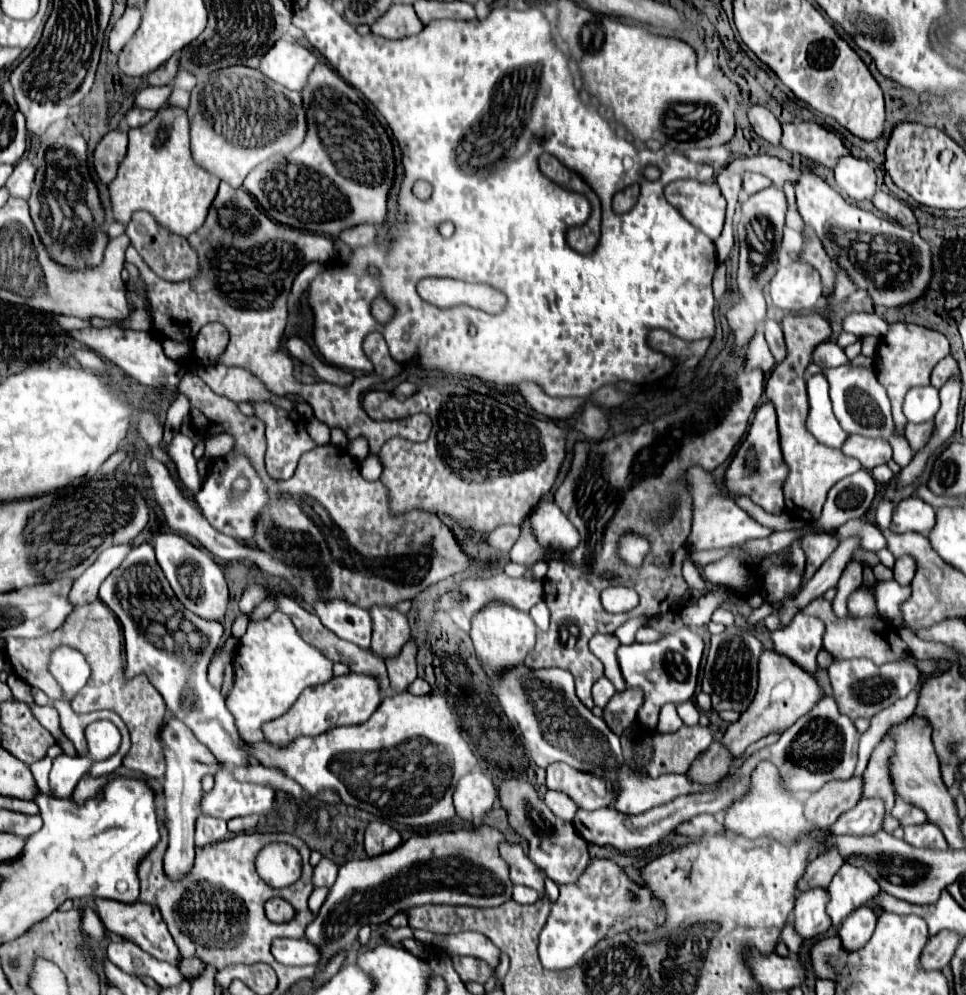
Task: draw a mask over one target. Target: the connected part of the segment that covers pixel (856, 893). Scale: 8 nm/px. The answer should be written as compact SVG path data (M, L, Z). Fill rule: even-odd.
M843 864L827 886L829 906L825 908L831 924L839 926L853 910L863 904L871 904L873 896L879 892L877 882L861 868Z

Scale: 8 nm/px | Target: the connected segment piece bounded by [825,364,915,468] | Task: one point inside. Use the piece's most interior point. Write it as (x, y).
(859, 402)

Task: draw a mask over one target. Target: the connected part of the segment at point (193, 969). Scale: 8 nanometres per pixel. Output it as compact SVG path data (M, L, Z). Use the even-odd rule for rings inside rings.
M187 958L187 960L181 960L181 966L179 966L179 970L183 972L183 976L185 978L191 978L191 976L199 976L203 970L205 970L205 966L197 960L197 958Z

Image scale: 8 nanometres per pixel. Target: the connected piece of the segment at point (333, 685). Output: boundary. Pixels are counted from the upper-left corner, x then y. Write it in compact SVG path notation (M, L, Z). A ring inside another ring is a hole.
M347 674L333 678L325 684L305 688L301 692L301 698L293 702L293 706L277 720L265 722L265 740L269 744L285 746L285 742L293 742L293 738L299 736L317 736L325 730L347 726L347 724L361 724L369 720L369 716L377 710L381 704L381 692L379 682L365 674Z

